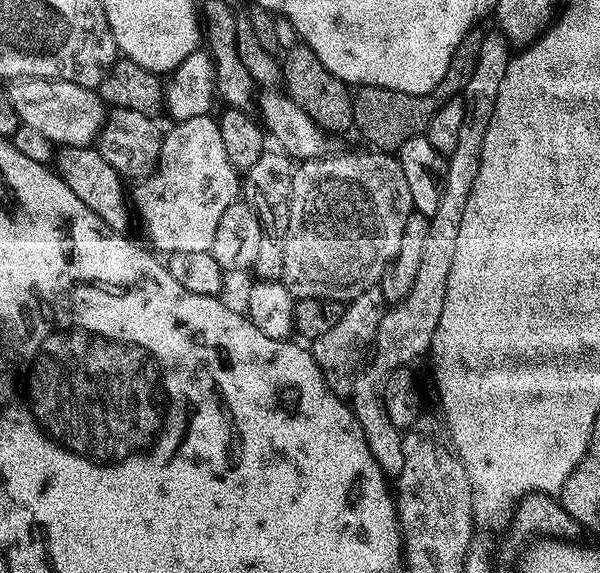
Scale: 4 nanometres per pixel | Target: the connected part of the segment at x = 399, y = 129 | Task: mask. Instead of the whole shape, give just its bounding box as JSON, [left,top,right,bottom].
[352,26,485,154]

